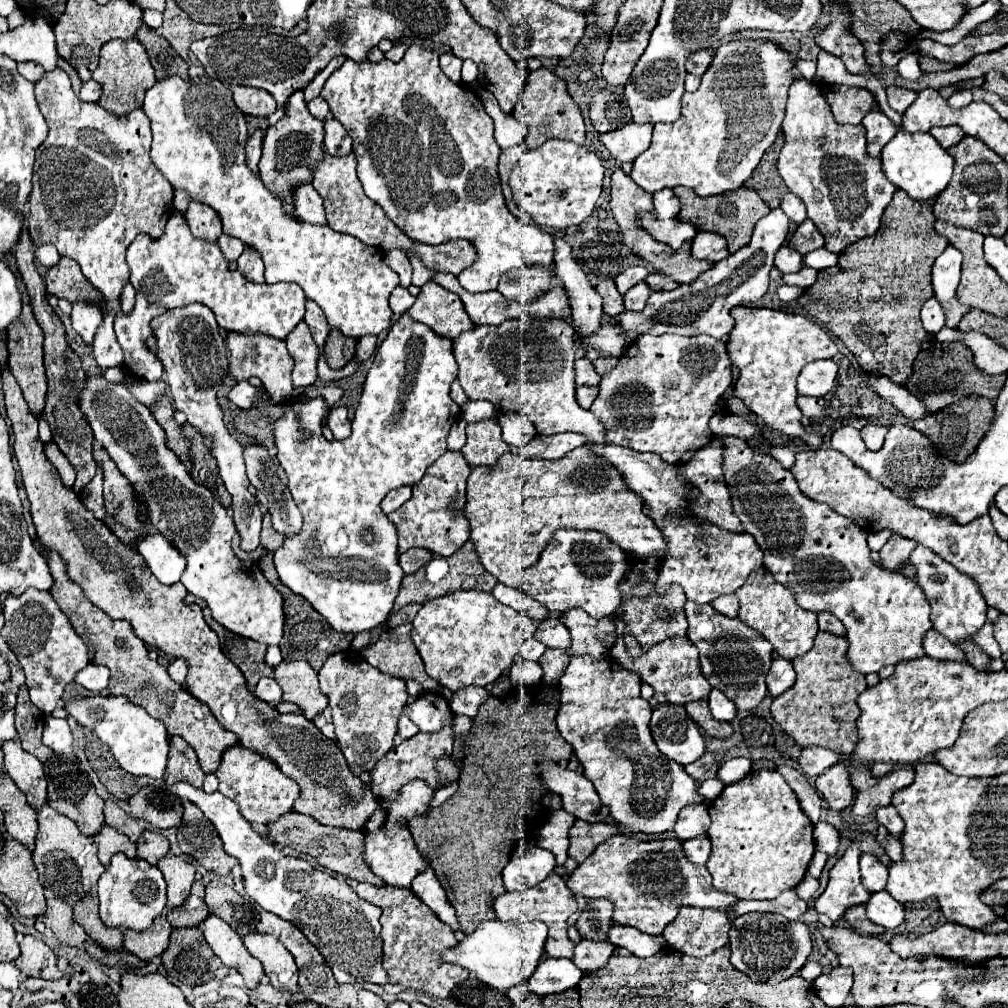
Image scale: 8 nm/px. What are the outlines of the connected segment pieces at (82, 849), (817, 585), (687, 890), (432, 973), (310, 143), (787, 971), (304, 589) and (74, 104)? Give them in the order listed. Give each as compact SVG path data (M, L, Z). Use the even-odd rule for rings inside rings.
M48 804L38 810L38 826L32 860L40 874L40 882L42 886L48 886L54 896L62 896L62 900L74 904L88 890L92 890L92 886L98 882L98 876L104 872L104 866L96 856L96 844L92 838L84 836L70 818L62 816ZM60 878L64 878L64 884L60 884Z
M722 436L722 450L724 450L724 478L726 478L726 486L730 490L730 500L732 500L732 508L734 508L734 514L738 516L738 520L742 522L744 530L748 534L754 536L754 540L758 542L760 550L764 552L764 566L772 572L772 576L776 578L776 582L784 584L792 594L794 594L794 600L804 608L804 610L810 610L810 612L830 612L834 614L836 618L840 618L840 622L846 626L848 634L846 634L846 640L850 642L850 648L848 648L848 660L850 664L854 664L854 668L858 668L858 672L862 674L870 674L870 672L878 672L882 666L888 666L888 664L898 664L900 660L914 660L918 656L924 654L924 648L922 648L922 638L924 634L932 628L932 622L930 622L930 606L926 604L926 598L922 596L922 590L914 584L914 580L902 576L900 572L888 572L884 570L882 566L878 566L876 562L872 562L870 558L870 548L866 544L866 536L868 532L862 530L858 524L854 524L852 520L848 520L846 516L840 516L838 512L834 512L828 504L822 504L822 502L816 502L816 500L810 500L808 496L804 496L792 476L790 470L784 470L780 466L780 462L776 462L770 454L758 454L754 452L744 440L738 440L734 436Z
M636 834L612 836L602 842L596 852L574 870L572 878L568 878L568 888L586 898L606 898L614 902L616 924L634 926L652 936L662 936L664 928L676 918L676 914L668 912L668 908L694 906L732 912L738 902L738 896L720 892L712 886L706 866L692 864L682 852L680 840L646 840Z
M358 884L356 894L382 908L380 924L384 938L384 968L390 974L392 982L404 984L406 988L432 994L436 998L448 998L450 990L468 978L468 970L456 964L448 964L442 960L442 952L446 948L454 948L458 944L454 932L438 920L438 916L410 890L396 886L372 886Z
M298 90L288 100L286 116L268 128L262 158L258 164L260 178L274 196L284 200L284 210L288 214L294 214L294 206L290 204L290 184L294 184L294 180L310 180L310 166L324 156L322 146L324 146L324 122L316 120L308 112L303 91Z
M750 912L742 914L732 922L730 928L730 948L732 948L732 966L744 972L754 982L782 982L794 976L808 960L812 952L812 940L808 926L802 922L786 920L780 914Z
M404 312L380 344L372 368L366 374L350 438L328 442L322 436L320 422L326 414L322 400L312 400L306 404L284 402L284 416L270 422L278 448L276 458L290 480L288 488L304 516L302 532L296 538L286 538L284 546L274 552L278 578L292 592L306 598L306 602L320 612L336 632L358 634L364 630L374 630L384 624L392 612L404 570L398 564L396 528L380 510L380 502L394 488L418 484L426 468L446 452L446 436L454 424L450 384L456 378L456 370L458 364L452 354L452 340L434 334L432 328L412 320L410 314Z
M62 68L44 74L44 78L36 84L36 100L50 126L50 134L36 152L38 158L32 178L34 190L30 194L28 232L36 246L54 244L60 256L76 260L86 280L100 292L104 302L104 320L98 326L92 342L94 358L100 368L122 366L124 354L114 334L114 318L120 312L122 288L130 280L126 248L138 234L150 234L152 238L164 234L164 226L170 216L168 206L172 212L172 186L150 160L152 132L150 120L144 116L142 108L136 108L124 116L116 116L98 104L86 104L74 94L70 78Z

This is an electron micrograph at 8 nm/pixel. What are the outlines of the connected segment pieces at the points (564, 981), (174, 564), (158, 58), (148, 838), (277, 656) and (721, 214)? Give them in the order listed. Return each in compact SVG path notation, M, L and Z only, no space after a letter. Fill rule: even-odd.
M544 956L540 966L528 980L528 990L540 998L548 994L560 994L566 988L576 986L582 976L584 972L578 970L572 960Z
M150 526L150 532L144 542L138 544L138 552L142 554L150 572L162 584L176 584L180 580L186 566L186 558L154 526Z
M142 26L138 28L138 36L136 36L144 46L146 52L150 56L150 62L154 66L156 78L160 80L160 76L182 76L184 80L188 78L188 64L176 54L176 50L152 28Z
M144 830L140 840L136 842L136 848L138 848L138 858L142 858L142 860L146 860L150 864L156 864L160 858L164 858L168 854L170 842L160 832Z
M268 646L266 650L266 656L264 656L264 662L270 666L270 668L276 668L280 662L282 662L282 652L278 646Z
M746 186L738 188L738 192L724 192L722 196L710 196L710 198L694 196L694 192L690 192L688 188L674 188L674 194L680 198L680 204L682 204L680 220L692 222L700 232L714 232L724 236L728 240L730 252L736 252L742 246L748 246L756 222L770 212L770 208L760 200L760 196Z

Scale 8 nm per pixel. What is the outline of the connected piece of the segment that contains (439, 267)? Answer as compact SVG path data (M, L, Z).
M450 240L446 244L438 244L438 246L428 246L428 244L418 244L418 242L414 242L414 244L418 248L418 254L422 256L422 262L436 272L460 274L462 270L472 266L474 260L478 258L474 246L470 252L468 240Z

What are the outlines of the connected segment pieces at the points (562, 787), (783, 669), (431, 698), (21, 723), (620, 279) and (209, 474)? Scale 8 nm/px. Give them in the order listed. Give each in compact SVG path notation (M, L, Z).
M554 762L542 764L542 780L546 786L562 796L562 808L572 816L586 822L604 822L610 816L610 810L602 806L594 786L578 772L570 772Z
M776 656L772 662L772 668L768 672L766 684L768 684L768 692L776 698L782 692L786 692L796 680L796 672L790 660L784 660L782 656Z
M422 694L410 702L408 716L422 732L436 732L446 720L452 718L452 712L442 696Z
M20 686L18 692L18 702L16 702L16 730L18 736L22 740L22 748L28 750L30 754L34 754L40 762L46 762L48 756L52 754L52 750L48 746L42 744L42 728L44 728L44 712L34 708L34 704L30 704L28 700L28 688Z
M630 266L630 268L626 268L622 274L616 276L618 292L626 294L634 284L642 282L646 276L648 276L648 268L644 268L644 266Z
M184 424L184 434L192 442L192 476L194 476L194 480L198 484L206 486L208 490L212 490L216 500L224 508L230 508L230 494L226 492L224 482L218 476L218 464L216 464L214 456L210 454L210 446L206 446L204 436L200 436L200 432L196 432L196 428L190 424Z

